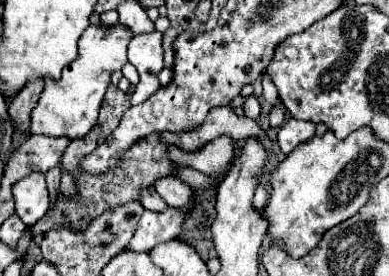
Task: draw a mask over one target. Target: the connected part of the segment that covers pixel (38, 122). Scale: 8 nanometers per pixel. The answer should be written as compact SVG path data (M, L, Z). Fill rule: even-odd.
M89 25L79 39L79 55L61 71L61 79L47 79L41 99L31 113L31 133L49 137L85 137L99 115L103 95L111 83L111 73L127 63L127 45L131 41L129 29L115 25L109 31L99 25Z

